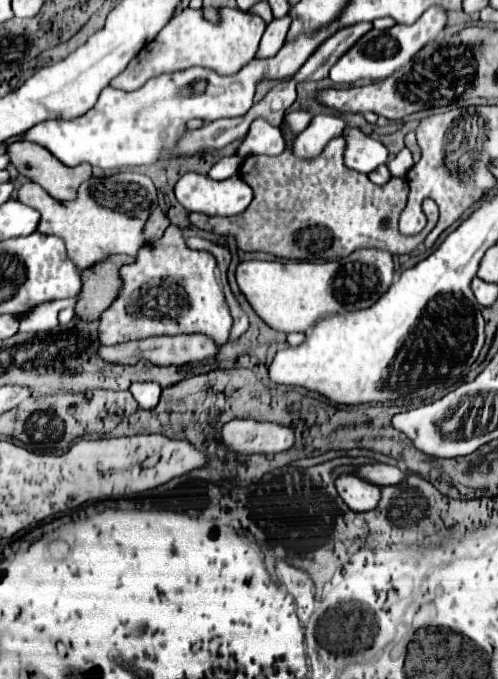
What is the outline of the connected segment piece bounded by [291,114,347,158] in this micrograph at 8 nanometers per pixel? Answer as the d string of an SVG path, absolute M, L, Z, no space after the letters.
M317 114L315 120L311 120L309 128L295 136L295 144L291 146L291 150L297 158L315 158L317 154L321 154L321 150L331 138L341 136L345 126L347 124L337 116Z

